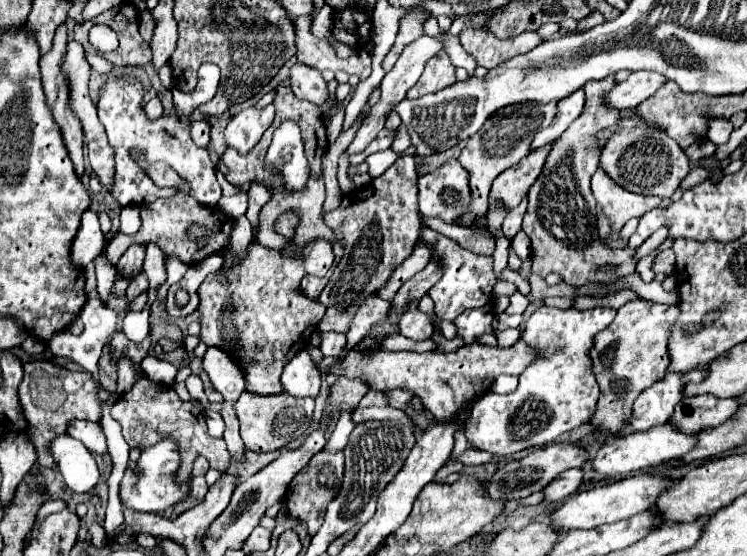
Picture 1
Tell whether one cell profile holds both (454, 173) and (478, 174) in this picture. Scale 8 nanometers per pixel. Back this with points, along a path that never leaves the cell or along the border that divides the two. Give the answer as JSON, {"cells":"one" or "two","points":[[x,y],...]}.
{"cells":"two","points":[[452,223],[455,219],[458,219],[458,216],[462,215],[462,212],[466,211],[470,203],[469,174],[457,159]]}

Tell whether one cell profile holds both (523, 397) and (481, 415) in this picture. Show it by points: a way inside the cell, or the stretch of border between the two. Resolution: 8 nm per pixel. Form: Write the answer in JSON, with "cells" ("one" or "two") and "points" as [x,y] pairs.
{"cells":"one","points":[[496,418]]}

